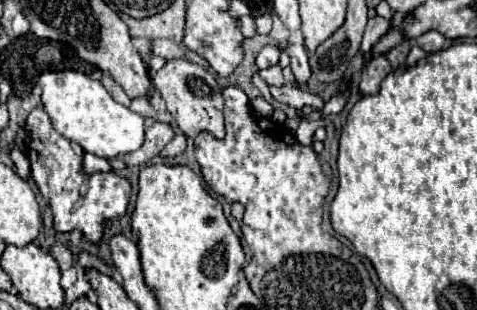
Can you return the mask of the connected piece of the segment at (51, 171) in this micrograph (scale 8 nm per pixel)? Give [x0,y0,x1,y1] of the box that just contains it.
[24,108,130,242]

